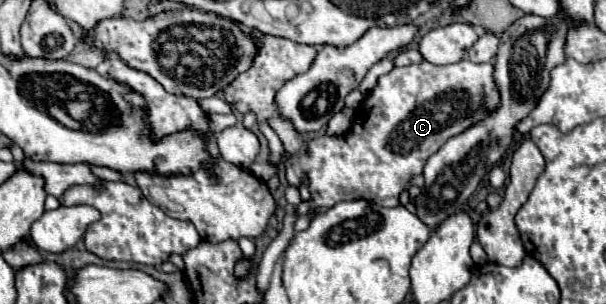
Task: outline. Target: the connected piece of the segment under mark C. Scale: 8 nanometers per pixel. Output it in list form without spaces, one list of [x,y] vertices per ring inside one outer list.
[[[468,59],[450,65],[432,65],[422,61],[418,65],[392,69],[388,75],[382,75],[374,87],[374,91],[362,101],[360,109],[354,115],[352,127],[338,137],[316,137],[308,141],[308,151],[300,157],[288,159],[286,163],[286,179],[294,185],[294,167],[302,173],[308,173],[310,183],[310,199],[302,201],[296,207],[296,215],[306,215],[310,211],[324,213],[340,201],[366,199],[384,207],[398,205],[400,191],[410,183],[414,175],[420,175],[428,157],[434,155],[450,137],[462,133],[462,129],[470,127],[474,121],[480,121],[500,105],[500,93],[494,89],[492,79],[492,63],[476,65]]]

